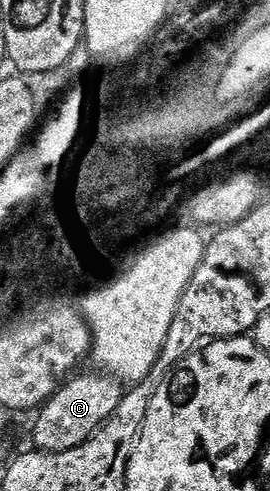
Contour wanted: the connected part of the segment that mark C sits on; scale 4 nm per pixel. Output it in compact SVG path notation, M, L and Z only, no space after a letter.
M110 374L91 377L72 378L60 387L48 402L38 408L35 419L35 443L40 452L49 454L65 453L74 447L80 447L98 431L103 424L114 418L125 398L124 384Z

